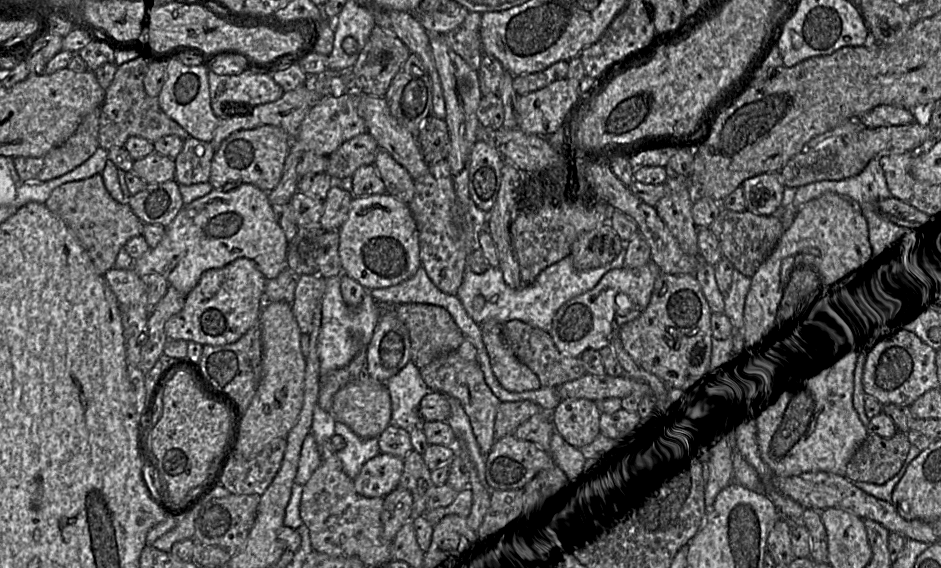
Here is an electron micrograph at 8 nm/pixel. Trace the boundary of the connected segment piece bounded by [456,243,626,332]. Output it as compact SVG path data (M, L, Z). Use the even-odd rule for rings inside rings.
M625 244L612 262L585 271L576 270L573 266L572 257L568 255L541 271L531 284L522 285L518 289L513 289L505 283L503 273L499 267L489 267L482 274L477 274L467 267L463 282L456 296L460 299L466 312L477 324L489 319L495 319L499 323L521 320L531 326L549 332L553 317L564 303L594 288L608 271L623 267L626 254ZM477 295L482 295L486 299L485 306L481 310L473 307L473 300Z

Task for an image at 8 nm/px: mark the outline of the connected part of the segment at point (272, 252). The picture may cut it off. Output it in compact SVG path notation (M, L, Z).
M243 183L234 188L213 189L184 205L166 227L161 242L136 259L132 268L140 277L160 274L170 286L188 295L205 271L222 268L238 258L250 259L266 280L274 279L286 268L287 246L268 193L255 185Z

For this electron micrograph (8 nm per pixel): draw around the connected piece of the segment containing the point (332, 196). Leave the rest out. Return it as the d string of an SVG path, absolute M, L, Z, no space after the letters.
M336 185L329 189L323 202L324 209L320 219L323 231L340 230L347 218L353 197L351 192Z

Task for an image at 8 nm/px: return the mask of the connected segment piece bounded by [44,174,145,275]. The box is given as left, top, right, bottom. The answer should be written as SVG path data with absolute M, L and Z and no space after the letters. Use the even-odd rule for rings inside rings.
M101 174L58 186L44 205L70 227L102 275L114 268L119 251L130 239L143 235L145 224L128 204L112 198Z

